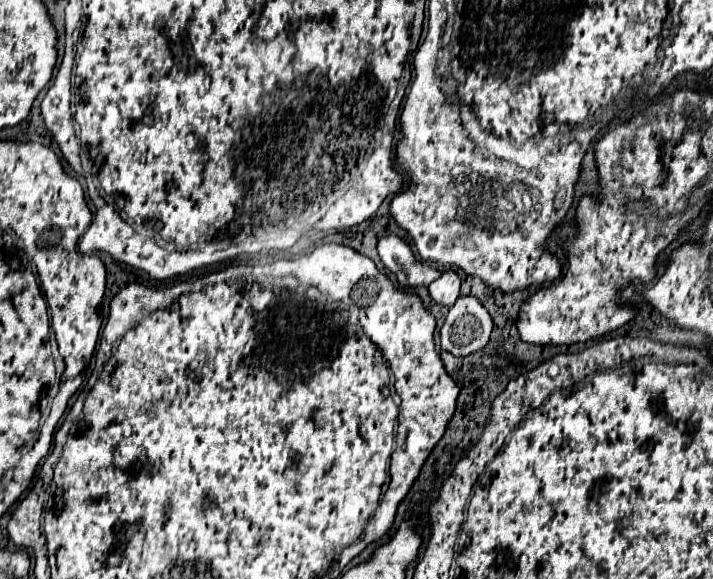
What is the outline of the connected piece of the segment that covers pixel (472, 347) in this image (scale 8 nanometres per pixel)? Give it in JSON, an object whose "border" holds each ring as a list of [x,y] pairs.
{"border":[[[459,296],[441,328],[441,348],[453,356],[469,356],[489,342],[493,320],[473,296]]]}

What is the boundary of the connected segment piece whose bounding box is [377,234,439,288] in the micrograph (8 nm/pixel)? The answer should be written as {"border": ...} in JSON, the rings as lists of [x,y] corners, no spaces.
{"border":[[[381,236],[379,244],[379,258],[389,272],[397,276],[397,282],[403,288],[409,286],[429,286],[435,278],[439,278],[439,270],[419,262],[409,244],[397,236]]]}

